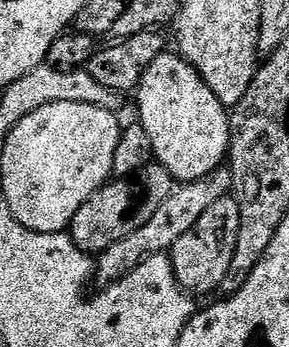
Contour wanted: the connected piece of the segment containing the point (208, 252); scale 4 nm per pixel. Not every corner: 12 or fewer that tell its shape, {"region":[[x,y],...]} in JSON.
{"region":[[234,196],[217,199],[169,250],[175,278],[200,295],[231,268]]}

